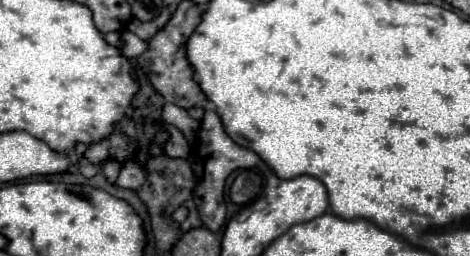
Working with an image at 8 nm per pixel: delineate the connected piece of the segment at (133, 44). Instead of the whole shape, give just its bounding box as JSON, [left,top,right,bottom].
[120,31,148,59]

